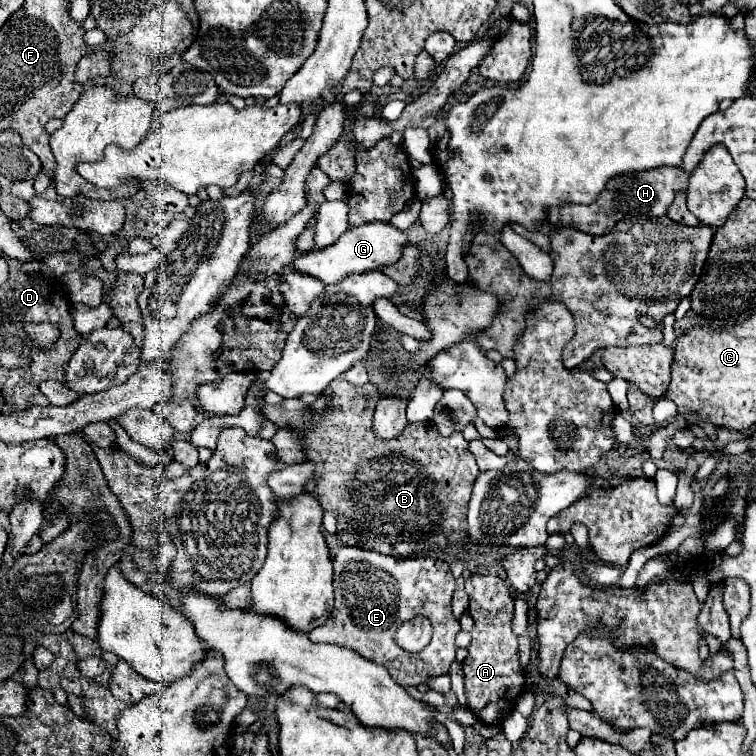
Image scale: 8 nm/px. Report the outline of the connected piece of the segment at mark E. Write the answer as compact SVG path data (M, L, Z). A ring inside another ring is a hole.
M432 556L418 558L394 558L394 564L380 562L376 568L366 570L348 568L334 576L334 608L326 624L310 632L314 642L330 642L352 648L360 656L382 664L400 686L418 686L428 678L446 674L454 662L454 636L460 632L460 624L454 620L450 600L454 594L454 578L448 562ZM414 616L424 616L434 628L430 644L422 652L406 652L394 642L394 630Z

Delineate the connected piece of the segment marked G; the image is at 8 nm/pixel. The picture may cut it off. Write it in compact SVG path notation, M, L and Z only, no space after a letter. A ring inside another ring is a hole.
M368 222L364 226L348 230L344 236L340 236L336 240L336 244L330 244L328 248L300 254L292 262L292 268L296 268L302 274L318 278L326 286L332 286L332 284L338 284L340 280L344 280L344 276L348 276L348 274L368 272L368 270L376 270L376 268L398 262L398 258L402 256L402 246L406 242L408 242L406 234L396 230L388 222Z

